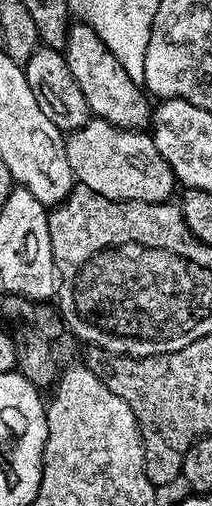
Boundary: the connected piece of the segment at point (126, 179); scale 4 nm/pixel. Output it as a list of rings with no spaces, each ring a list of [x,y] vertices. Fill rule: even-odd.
[[[94,117],[85,127],[70,133],[65,144],[69,166],[76,181],[105,198],[162,204],[168,203],[177,189],[172,167],[157,150],[152,135],[146,131],[115,127]]]

